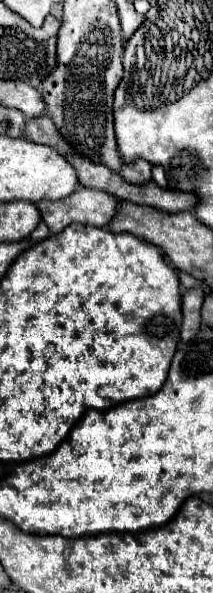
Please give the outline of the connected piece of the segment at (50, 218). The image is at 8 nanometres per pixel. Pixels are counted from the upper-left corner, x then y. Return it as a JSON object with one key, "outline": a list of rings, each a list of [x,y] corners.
{"outline":[[[81,187],[61,201],[39,201],[37,209],[51,235],[57,235],[71,223],[93,223],[105,227],[117,215],[119,199],[97,189]]]}

